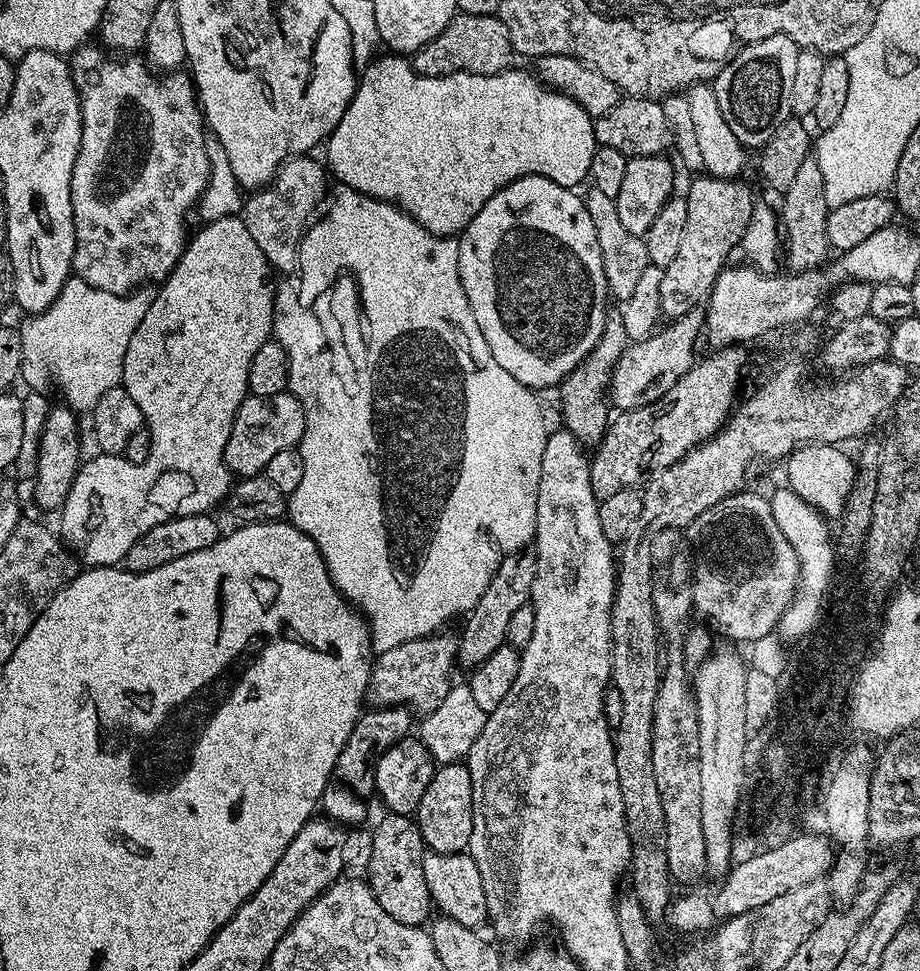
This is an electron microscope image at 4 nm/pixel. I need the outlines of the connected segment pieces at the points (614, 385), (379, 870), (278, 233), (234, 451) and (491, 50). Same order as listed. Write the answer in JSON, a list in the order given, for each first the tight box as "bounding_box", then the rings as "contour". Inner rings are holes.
[{"bounding_box":[608,309,704,409],"contour":[[[692,309],[662,328],[644,340],[629,343],[622,358],[618,358],[618,366],[614,366],[612,382],[608,385],[608,396],[615,407],[617,404],[617,409],[641,408],[658,402],[658,398],[662,398],[662,394],[666,394],[666,390],[670,390],[670,386],[674,386],[674,382],[678,382],[696,363],[694,350],[704,330],[703,313]]]},{"bounding_box":[366,813,432,927],"contour":[[[387,813],[384,816],[372,834],[366,878],[375,900],[386,914],[403,925],[421,927],[429,921],[432,914],[431,896],[421,862],[426,845],[420,829],[411,817],[396,813]]]},{"bounding_box":[242,154,329,273],"contour":[[[305,154],[285,160],[271,184],[253,191],[243,201],[242,219],[246,222],[246,230],[250,230],[254,242],[258,242],[262,254],[266,254],[269,265],[277,273],[297,267],[302,237],[310,224],[308,215],[323,202],[328,192],[329,173],[321,161],[319,164],[312,158]]]},{"bounding_box":[224,390,304,477],"contour":[[[285,390],[273,397],[244,397],[238,406],[234,426],[230,426],[230,438],[226,442],[224,464],[233,477],[258,476],[263,473],[266,462],[281,450],[295,448],[304,433],[304,407],[291,392]]]},{"bounding_box":[411,11,514,78],"contour":[[[457,11],[456,17],[426,46],[422,46],[411,53],[412,69],[426,78],[442,78],[453,76],[459,72],[478,74],[479,76],[493,76],[499,72],[509,71],[508,64],[514,59],[510,30],[500,21],[499,15],[466,14]]]}]

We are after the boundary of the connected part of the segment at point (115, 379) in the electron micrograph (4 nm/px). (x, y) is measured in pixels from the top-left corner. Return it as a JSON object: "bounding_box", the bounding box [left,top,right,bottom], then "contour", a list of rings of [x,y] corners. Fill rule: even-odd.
{"bounding_box":[18,275,155,414],"contour":[[[71,275],[62,286],[58,298],[46,309],[24,318],[18,324],[22,338],[22,366],[20,375],[23,383],[28,383],[32,390],[44,390],[48,384],[48,376],[56,383],[65,405],[77,414],[87,413],[106,394],[106,390],[121,387],[126,362],[126,346],[130,346],[130,338],[134,338],[134,330],[138,330],[138,322],[146,318],[146,310],[150,310],[150,302],[154,302],[155,291],[151,287],[141,286],[135,292],[123,296],[110,294],[106,290],[98,290],[90,286],[78,275]]]}

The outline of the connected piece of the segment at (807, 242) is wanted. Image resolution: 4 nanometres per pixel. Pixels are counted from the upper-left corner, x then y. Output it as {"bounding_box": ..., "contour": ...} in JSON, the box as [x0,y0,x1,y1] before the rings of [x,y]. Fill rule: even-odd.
{"bounding_box":[778,158,830,273],"contour":[[[809,158],[802,162],[794,183],[782,193],[784,200],[778,207],[778,219],[782,229],[782,260],[789,264],[793,273],[819,269],[823,260],[830,255],[826,238],[826,218],[829,206],[826,202],[826,186],[822,182],[822,170],[818,170],[818,162]]]}

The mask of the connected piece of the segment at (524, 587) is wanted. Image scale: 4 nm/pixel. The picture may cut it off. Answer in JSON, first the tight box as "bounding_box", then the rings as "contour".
{"bounding_box":[456,547,536,669],"contour":[[[531,547],[522,548],[519,552],[502,558],[498,570],[494,570],[494,578],[490,578],[490,586],[486,586],[486,594],[478,598],[478,602],[463,621],[464,629],[458,632],[456,658],[461,669],[476,668],[486,662],[486,658],[490,658],[494,650],[506,643],[506,629],[510,626],[510,617],[532,599],[535,573],[536,554]]]}

